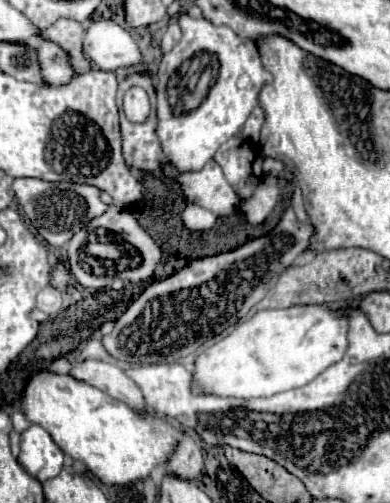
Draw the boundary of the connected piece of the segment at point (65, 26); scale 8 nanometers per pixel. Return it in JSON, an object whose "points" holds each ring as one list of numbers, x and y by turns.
{"points":[[61,18,59,22,55,22,53,26,49,26,45,30,45,36,51,38,53,42,59,42,63,46,63,50,67,50,67,54,71,54,71,62,77,72,89,70,89,62,85,60,85,56,81,52,83,26,79,22,69,20,69,18]]}

